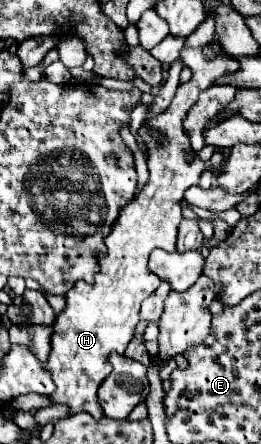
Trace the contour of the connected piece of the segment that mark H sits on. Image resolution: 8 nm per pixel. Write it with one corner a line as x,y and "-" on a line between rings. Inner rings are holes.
184,49
180,57
182,63
190,67
192,79
178,87
174,101
164,113
152,117
148,125
140,127
140,135
150,151
148,157
150,181
140,191
140,195
134,197
122,209
118,223
112,227
112,233
106,237
108,253
100,255
102,269
96,273
94,283
78,281
66,293
66,307
54,319
52,325
52,351
46,363
46,371
52,375
56,383
56,391
48,399
50,403
66,405
70,415
76,415
80,411
90,413
94,419
100,419
104,415
96,391
104,381
104,375
110,375
112,371
108,357
112,351
124,355
124,349
134,337
134,329
140,321
140,313
138,313
140,303
146,297
150,297
160,285
160,279
156,279
156,275
148,271
148,255
154,249
176,251
176,233
182,221
180,199
184,191
194,183
198,183
204,169
218,171
224,161
220,153
214,153
212,159
206,163
200,161
200,157
196,157
192,163
186,163
186,155
192,153
192,149
182,129
182,121
186,119
188,109
198,101
200,91
214,85
214,81
224,73
236,71
240,63
224,51
208,61
202,55
202,49
-
148,129
158,129
164,135
164,141
154,143
148,135

